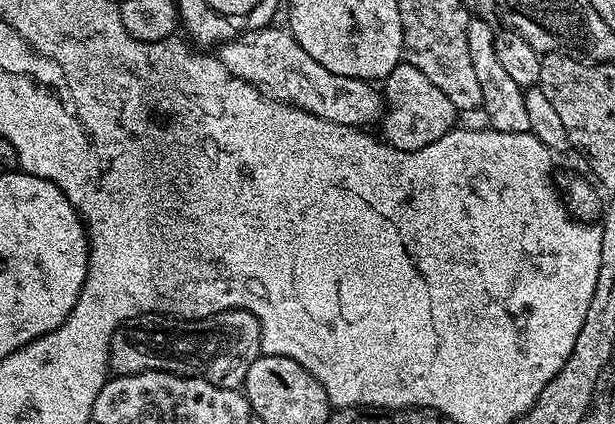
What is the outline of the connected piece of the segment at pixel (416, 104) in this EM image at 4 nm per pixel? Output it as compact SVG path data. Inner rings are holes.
M408 63L397 65L389 76L384 78L384 85L383 96L387 102L387 112L383 118L383 137L388 144L397 149L408 153L419 151L447 135L449 130L458 124L459 112L455 104L451 103L451 100L447 99L417 67Z

